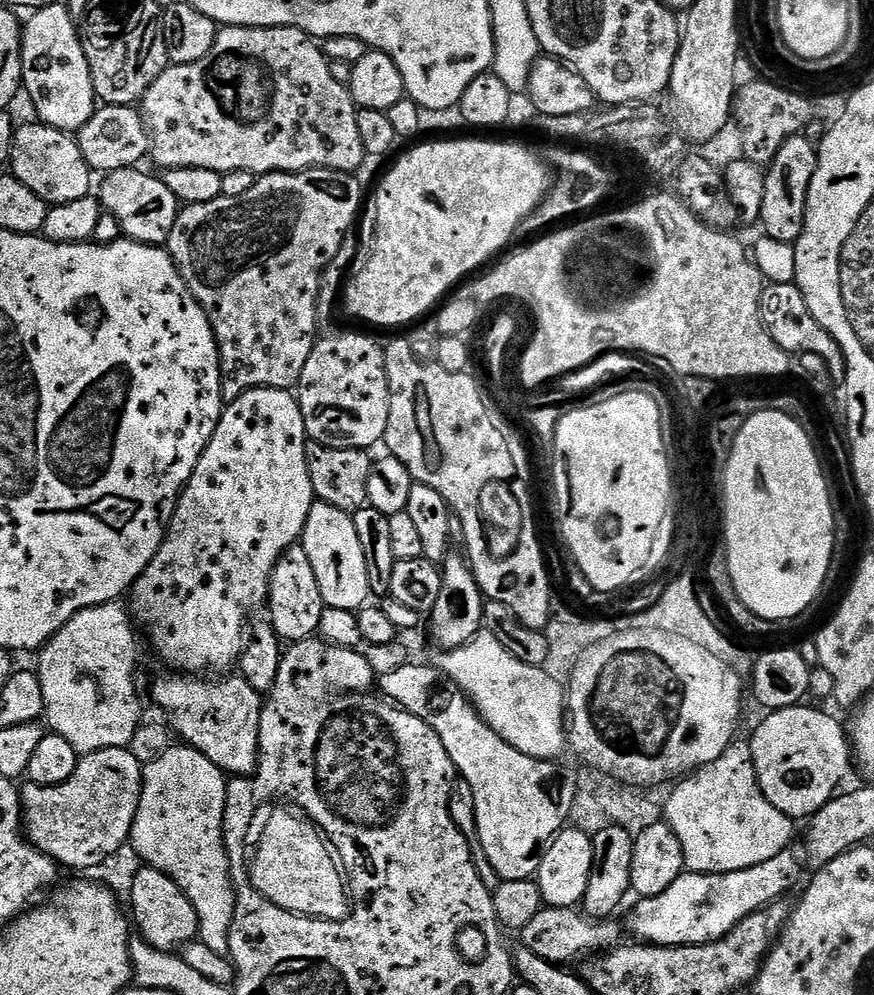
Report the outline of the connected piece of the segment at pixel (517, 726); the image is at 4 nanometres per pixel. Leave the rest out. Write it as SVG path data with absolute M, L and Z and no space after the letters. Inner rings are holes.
M486 630L468 644L443 653L438 667L475 706L477 714L510 746L535 760L555 761L566 752L566 688L543 667L518 662Z

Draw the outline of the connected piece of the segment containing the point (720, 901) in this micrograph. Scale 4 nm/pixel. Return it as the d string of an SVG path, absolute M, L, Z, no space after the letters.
M785 850L778 853L774 858L770 858L770 862L762 862L758 866L750 866L746 870L738 870L737 872L689 872L685 871L683 876L680 876L674 882L670 882L670 886L666 886L666 890L662 890L662 894L657 896L645 896L637 899L636 905L632 908L632 913L628 916L628 924L632 927L632 932L637 941L645 944L661 944L667 948L683 948L686 944L709 944L711 940L721 940L726 934L730 934L730 930L734 930L734 926L738 926L738 922L742 922L746 918L750 918L750 914L754 914L758 910L765 908L767 904L777 903L784 895L795 886L800 880L800 860L802 864L802 856L799 851Z

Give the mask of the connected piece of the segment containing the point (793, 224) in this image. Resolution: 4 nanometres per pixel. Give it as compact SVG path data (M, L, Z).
M799 134L785 140L764 174L759 221L765 237L776 241L794 244L804 229L805 202L819 156L815 143L812 144L805 136Z

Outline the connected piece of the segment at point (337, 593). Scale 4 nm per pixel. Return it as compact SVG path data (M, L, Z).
M313 503L306 518L302 545L310 558L310 564L314 568L315 577L318 578L318 587L327 607L356 612L369 603L366 554L358 538L356 521L349 513L329 504Z

